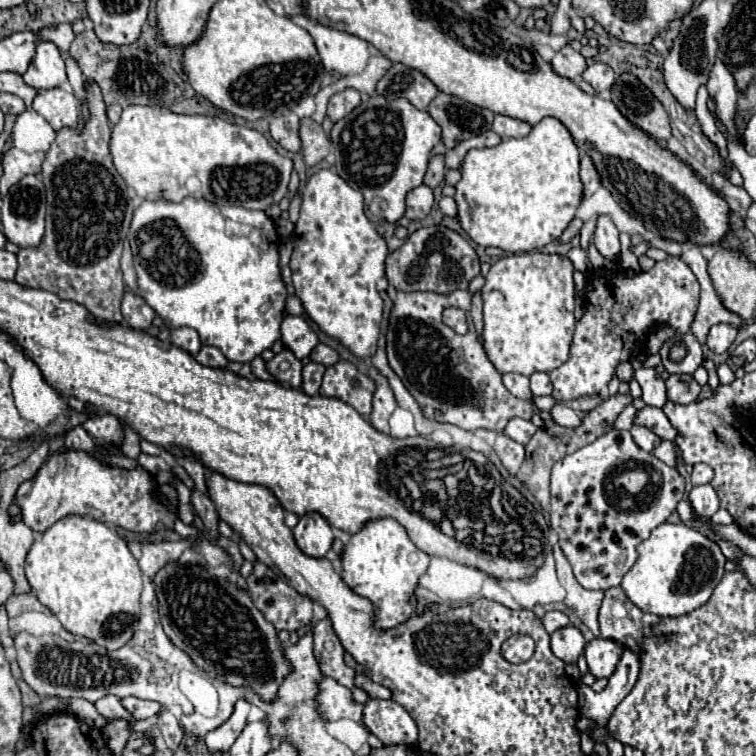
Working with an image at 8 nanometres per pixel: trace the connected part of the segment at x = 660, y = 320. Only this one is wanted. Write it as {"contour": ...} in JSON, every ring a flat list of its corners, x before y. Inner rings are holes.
{"contour":[[667,256,651,270,633,276,625,272,615,272,611,276,593,272,585,280,583,294,587,308,581,320,577,320,571,356,563,366,549,374,553,384,551,396,557,402,601,394,615,376,615,368,639,354,641,338,653,328,667,324,677,336,687,334,699,304,699,282,681,258]]}

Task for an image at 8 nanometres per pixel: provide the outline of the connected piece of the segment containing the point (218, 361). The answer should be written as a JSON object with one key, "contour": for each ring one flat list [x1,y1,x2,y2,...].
{"contour":[[201,346,199,354,195,356,199,364,203,366,211,366,211,368,225,368,227,366,227,358,223,356,223,352,215,346]]}

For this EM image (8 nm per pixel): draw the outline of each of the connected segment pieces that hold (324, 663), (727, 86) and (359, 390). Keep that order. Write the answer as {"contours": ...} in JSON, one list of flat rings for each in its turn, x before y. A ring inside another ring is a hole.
{"contours":[[[325,618,319,624,315,624,313,634,315,634,315,658,317,658,323,674,333,678,341,686,349,688,353,692,353,698,359,704,365,704,369,700,369,694,363,688,355,686,355,668,345,664,345,660,343,660,345,648,341,646,337,634,333,632,331,620]],[[719,58,715,60,715,66,711,68,711,74,705,86,717,104,717,118,727,126,729,134,735,136,737,130,733,124,733,116,737,106,737,86,735,86,735,78,731,76,727,66]],[[339,360,325,370,319,394,339,398,367,418,371,414,371,390,375,390,375,384,365,374,359,374,351,362]]]}

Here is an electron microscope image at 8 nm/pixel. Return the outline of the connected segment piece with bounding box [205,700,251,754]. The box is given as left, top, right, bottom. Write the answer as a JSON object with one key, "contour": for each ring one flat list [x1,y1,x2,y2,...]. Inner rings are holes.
{"contour":[[239,700,235,704,235,712,231,714,231,718,219,726,219,730,213,730,211,734,205,736,205,744,209,748,211,754,215,752,227,752,231,748,231,744,237,740,237,736,241,734,245,722,247,722,247,714,249,714,249,704,245,700]]}

